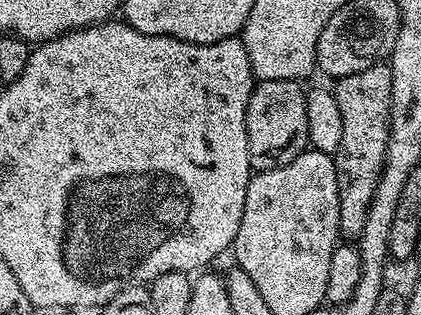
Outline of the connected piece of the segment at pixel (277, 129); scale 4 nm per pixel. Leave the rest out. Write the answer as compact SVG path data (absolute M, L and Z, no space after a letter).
M268 80L258 82L248 100L246 131L250 169L271 170L296 160L310 146L306 90L298 82Z

